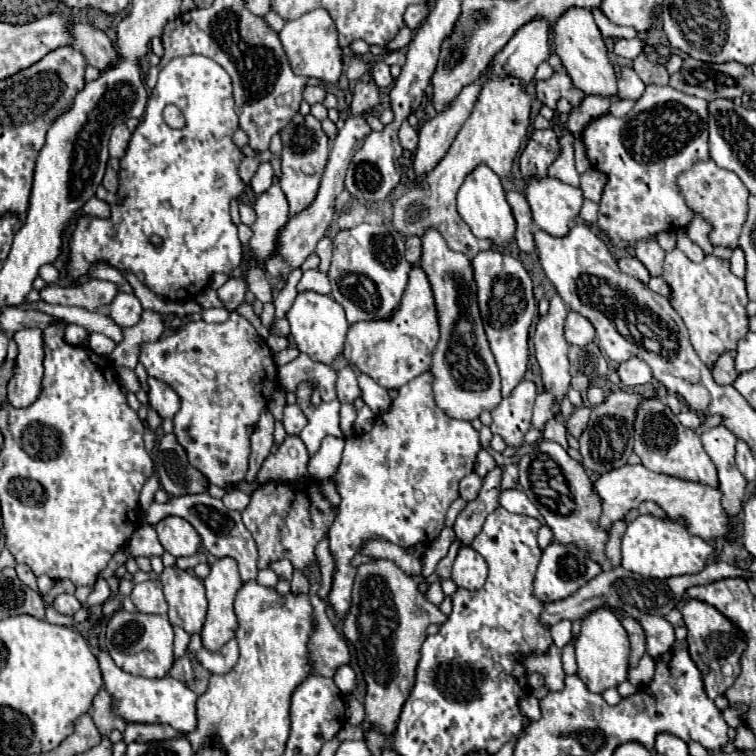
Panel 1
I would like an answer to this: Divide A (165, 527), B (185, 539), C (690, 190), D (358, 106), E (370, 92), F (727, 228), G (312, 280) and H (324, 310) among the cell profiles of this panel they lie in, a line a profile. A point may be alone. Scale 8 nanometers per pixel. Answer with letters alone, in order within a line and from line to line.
A B
C F
D E
G
H

